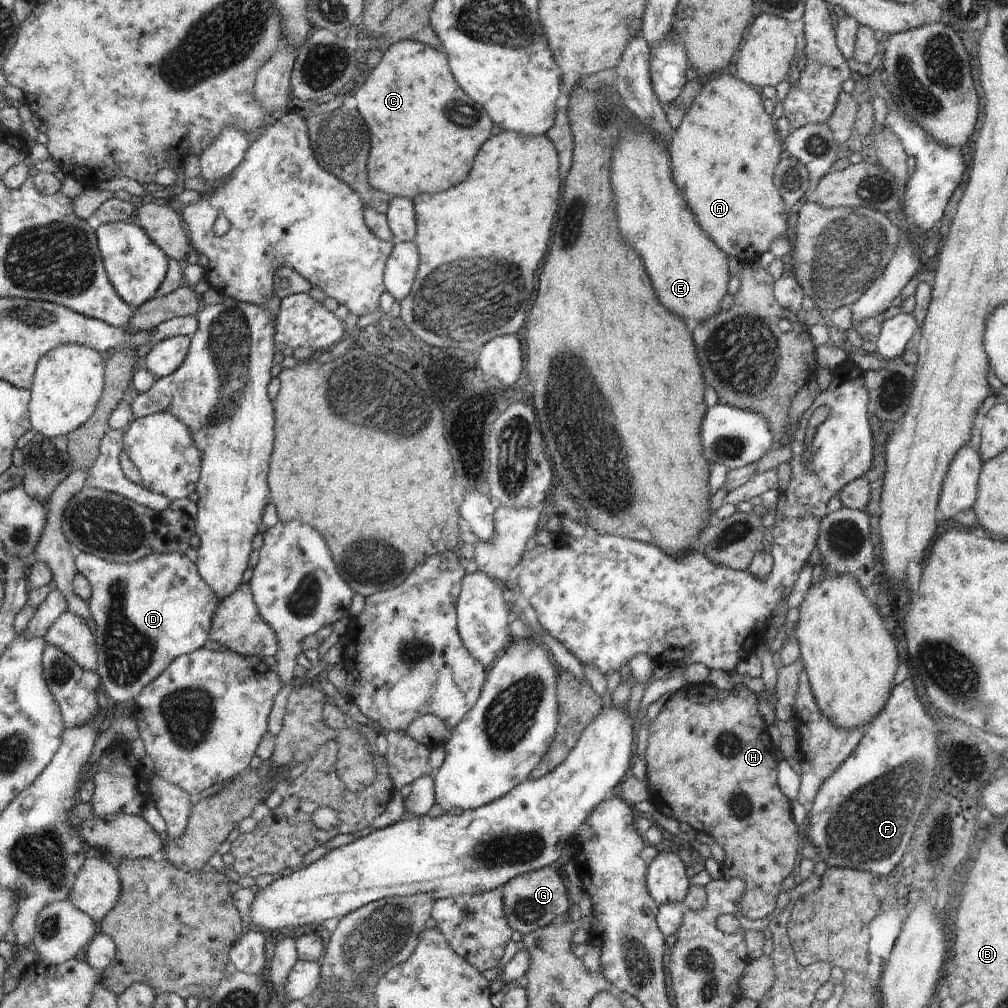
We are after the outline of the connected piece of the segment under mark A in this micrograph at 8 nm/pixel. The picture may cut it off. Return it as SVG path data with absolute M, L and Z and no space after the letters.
M721 74L716 78L712 78L704 83L700 94L694 98L682 123L678 126L678 129L674 130L673 138L670 140L670 145L668 146L670 165L672 166L672 178L674 178L676 186L682 190L682 196L684 196L684 200L688 202L688 208L690 208L690 212L694 214L694 218L696 218L700 230L706 232L706 236L708 236L727 257L735 256L743 264L752 264L752 262L759 261L762 253L767 252L768 248L770 248L772 240L787 236L788 230L787 218L784 218L784 202L782 202L782 198L780 197L777 187L774 186L773 180L776 166L778 166L778 162L786 154L782 151L782 139L776 131L774 119L766 113L763 101L764 99L757 88L746 84L746 82L743 82L740 78L732 74Z

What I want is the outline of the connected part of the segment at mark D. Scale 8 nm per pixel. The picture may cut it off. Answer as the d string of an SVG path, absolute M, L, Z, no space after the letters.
M82 552L75 558L76 570L90 584L88 600L91 617L96 622L97 674L105 695L117 709L121 703L134 700L144 688L155 680L176 658L202 649L209 639L212 616L218 609L219 600L202 580L196 564L180 552L161 554L150 552L148 556L130 562L117 564Z

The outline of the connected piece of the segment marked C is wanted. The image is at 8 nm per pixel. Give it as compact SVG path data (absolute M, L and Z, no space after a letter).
M417 41L390 45L380 62L351 95L344 97L348 110L357 109L371 133L366 164L368 184L392 197L414 199L418 194L438 194L468 178L482 144L492 137L493 123L488 112L471 100L456 84L447 56Z

